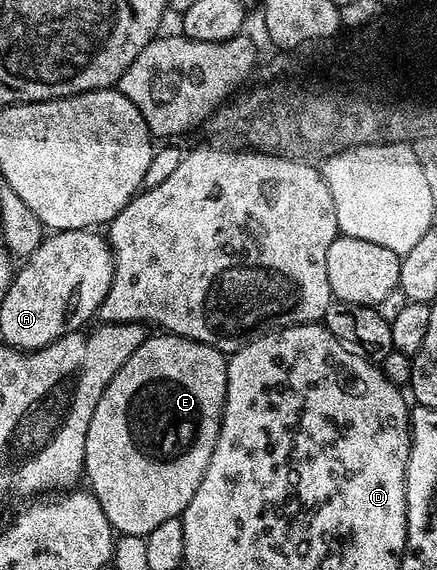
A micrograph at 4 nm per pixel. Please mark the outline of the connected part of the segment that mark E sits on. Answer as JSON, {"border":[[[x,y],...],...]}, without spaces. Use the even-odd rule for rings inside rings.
{"border":[[[153,335],[137,347],[135,354],[123,362],[119,374],[111,378],[87,426],[83,476],[86,481],[89,479],[88,491],[103,506],[107,522],[121,536],[147,537],[155,526],[176,520],[184,512],[195,490],[199,490],[203,474],[207,474],[211,454],[215,454],[227,394],[226,353],[185,336]]]}

